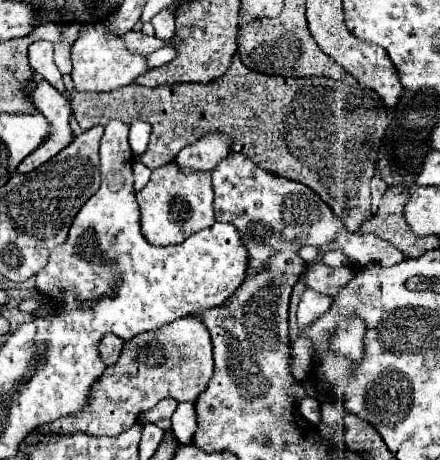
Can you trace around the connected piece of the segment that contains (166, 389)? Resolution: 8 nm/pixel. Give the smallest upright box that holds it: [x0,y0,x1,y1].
[41,317,213,437]

